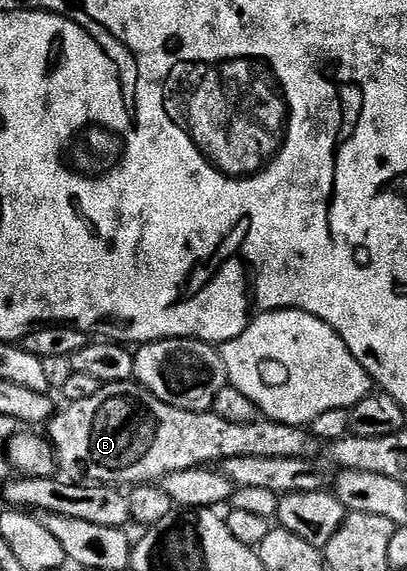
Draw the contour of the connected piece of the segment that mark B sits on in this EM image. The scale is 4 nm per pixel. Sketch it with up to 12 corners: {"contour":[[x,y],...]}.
{"contour":[[105,383],[48,423],[57,465],[115,488],[236,456],[310,458],[313,433]]}

